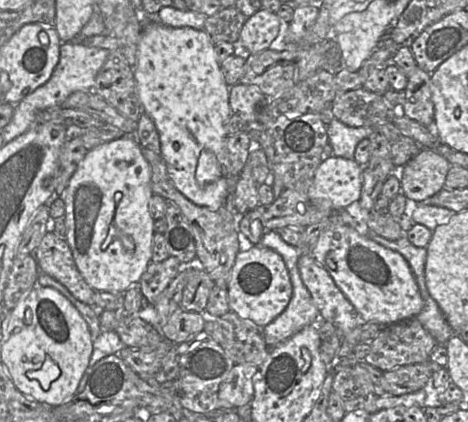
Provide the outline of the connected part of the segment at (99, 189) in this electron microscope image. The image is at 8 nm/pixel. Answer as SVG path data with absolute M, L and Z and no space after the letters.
M123 136L89 150L69 183L60 196L65 205L66 241L71 249L75 264L87 284L97 292L124 293L132 284L140 282L141 277L152 261L152 239L154 235L154 220L150 214L149 201L153 195L151 188L151 165L145 158L140 145L131 136Z

